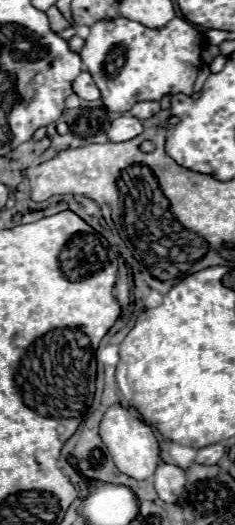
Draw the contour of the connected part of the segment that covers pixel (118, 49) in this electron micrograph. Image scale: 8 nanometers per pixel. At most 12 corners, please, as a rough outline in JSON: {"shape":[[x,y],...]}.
{"shape":[[117,17],[79,53],[109,111],[191,95],[203,35]]}

